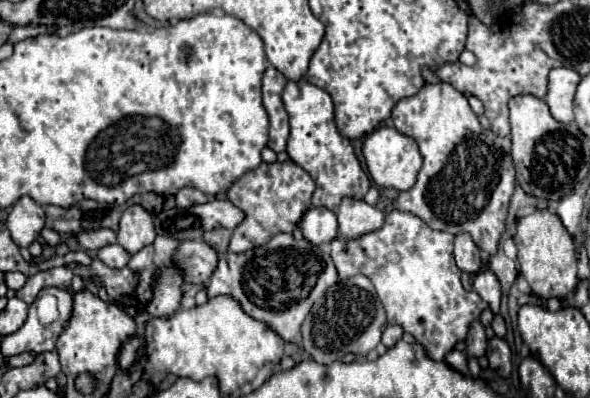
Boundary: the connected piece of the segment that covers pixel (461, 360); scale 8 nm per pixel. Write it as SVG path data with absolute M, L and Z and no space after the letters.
M453 350L453 352L449 352L449 354L445 356L445 360L449 362L449 366L453 366L455 370L461 370L465 376L469 374L469 368L467 368L467 356L465 356L463 352Z

